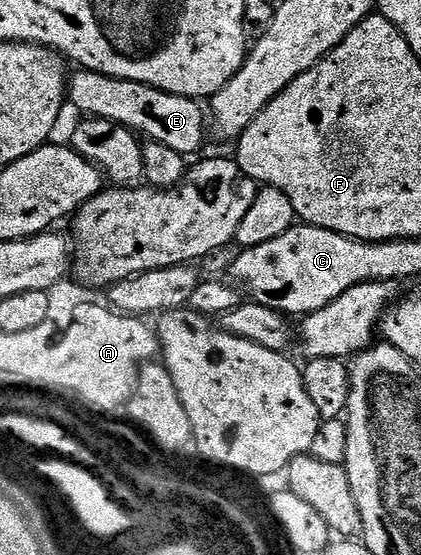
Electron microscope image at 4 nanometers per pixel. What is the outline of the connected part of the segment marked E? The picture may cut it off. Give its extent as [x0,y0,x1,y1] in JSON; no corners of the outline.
[68,71,206,155]

